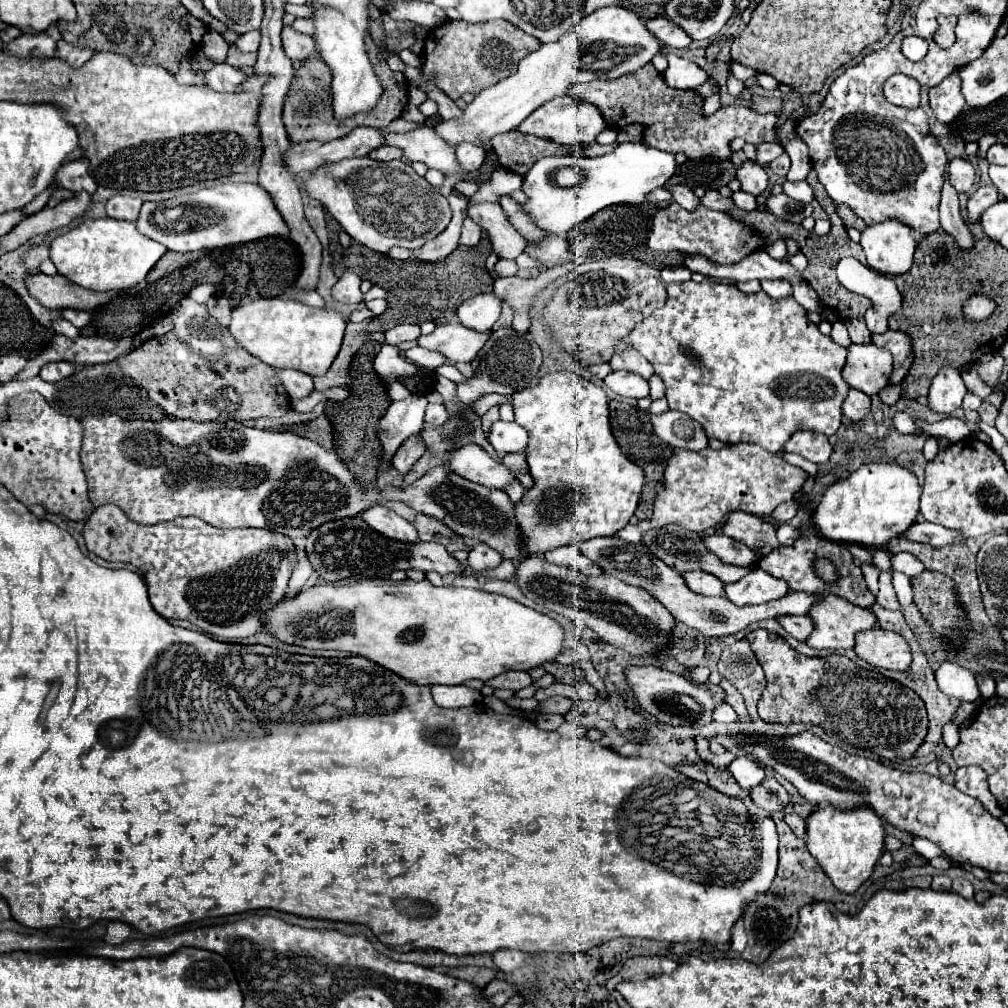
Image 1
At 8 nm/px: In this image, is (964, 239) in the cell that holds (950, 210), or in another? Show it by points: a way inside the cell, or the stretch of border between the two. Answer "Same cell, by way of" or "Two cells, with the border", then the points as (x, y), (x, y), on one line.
Same cell, by way of (957, 223)

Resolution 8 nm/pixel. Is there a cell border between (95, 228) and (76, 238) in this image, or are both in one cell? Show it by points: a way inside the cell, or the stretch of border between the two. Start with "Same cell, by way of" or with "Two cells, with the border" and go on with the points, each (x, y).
Same cell, by way of (89, 235), (78, 237)

